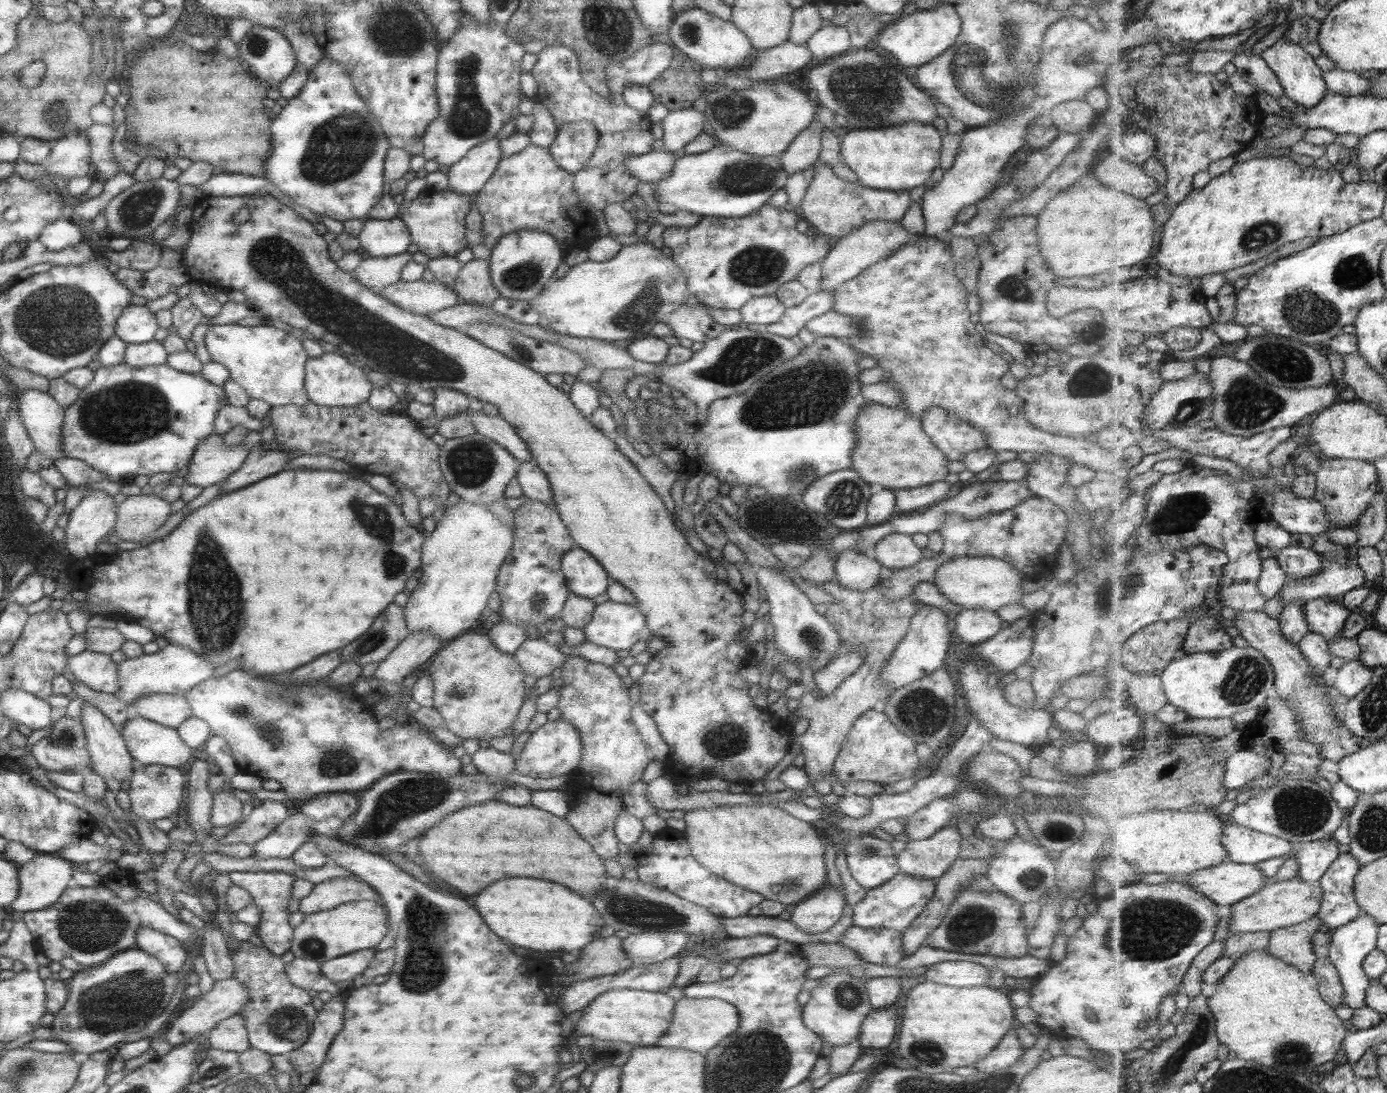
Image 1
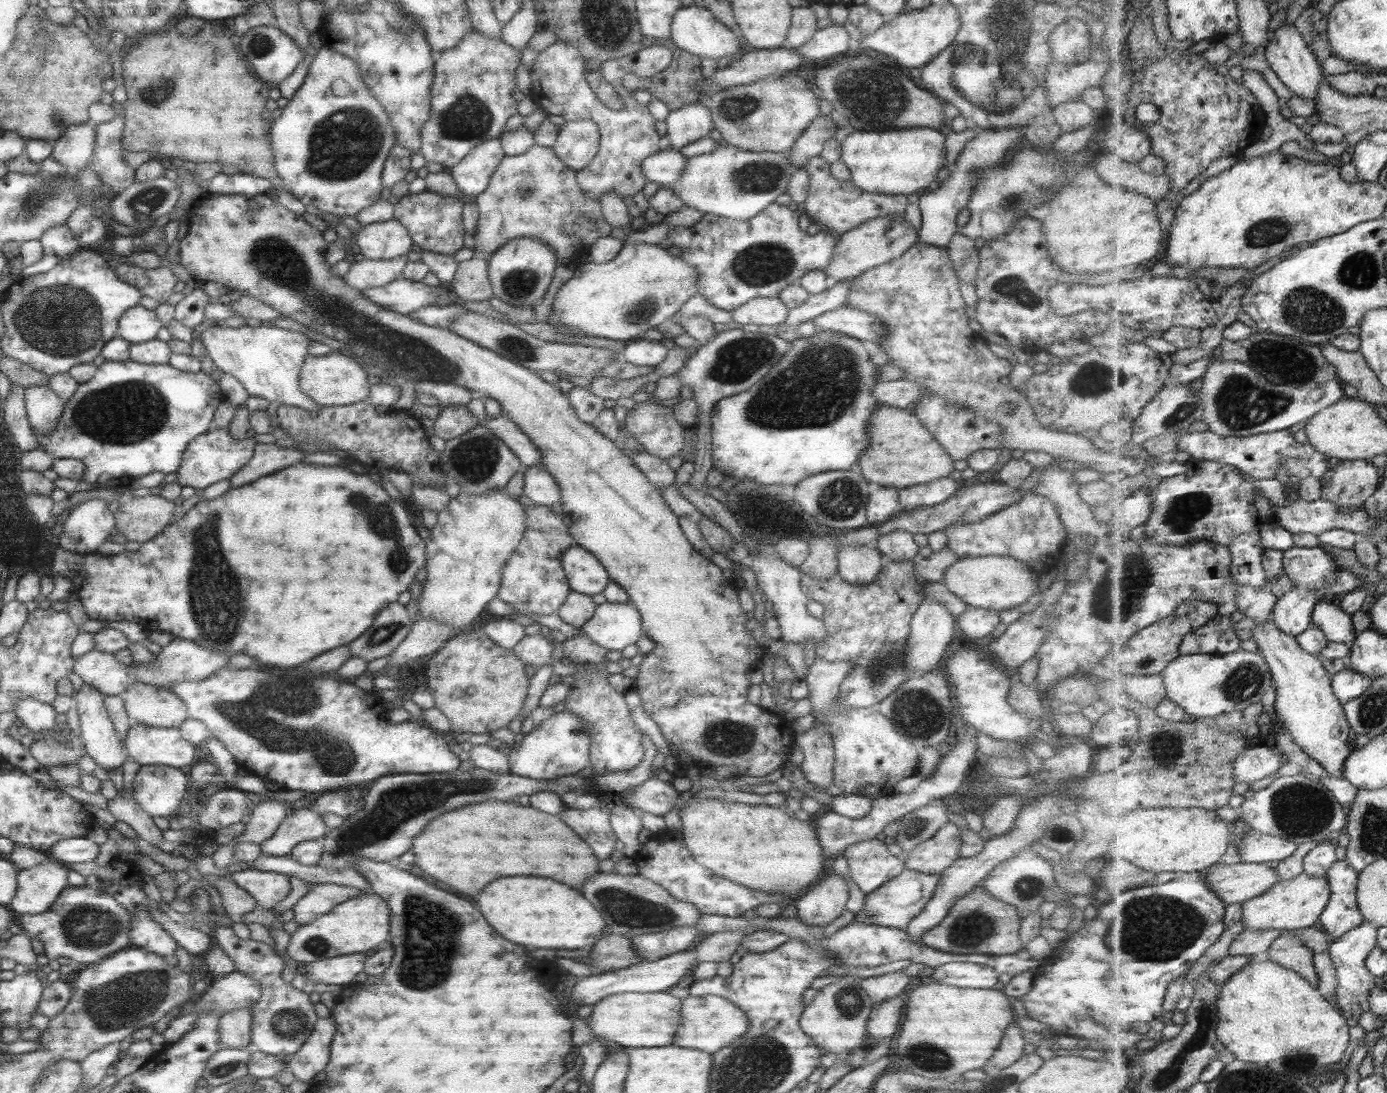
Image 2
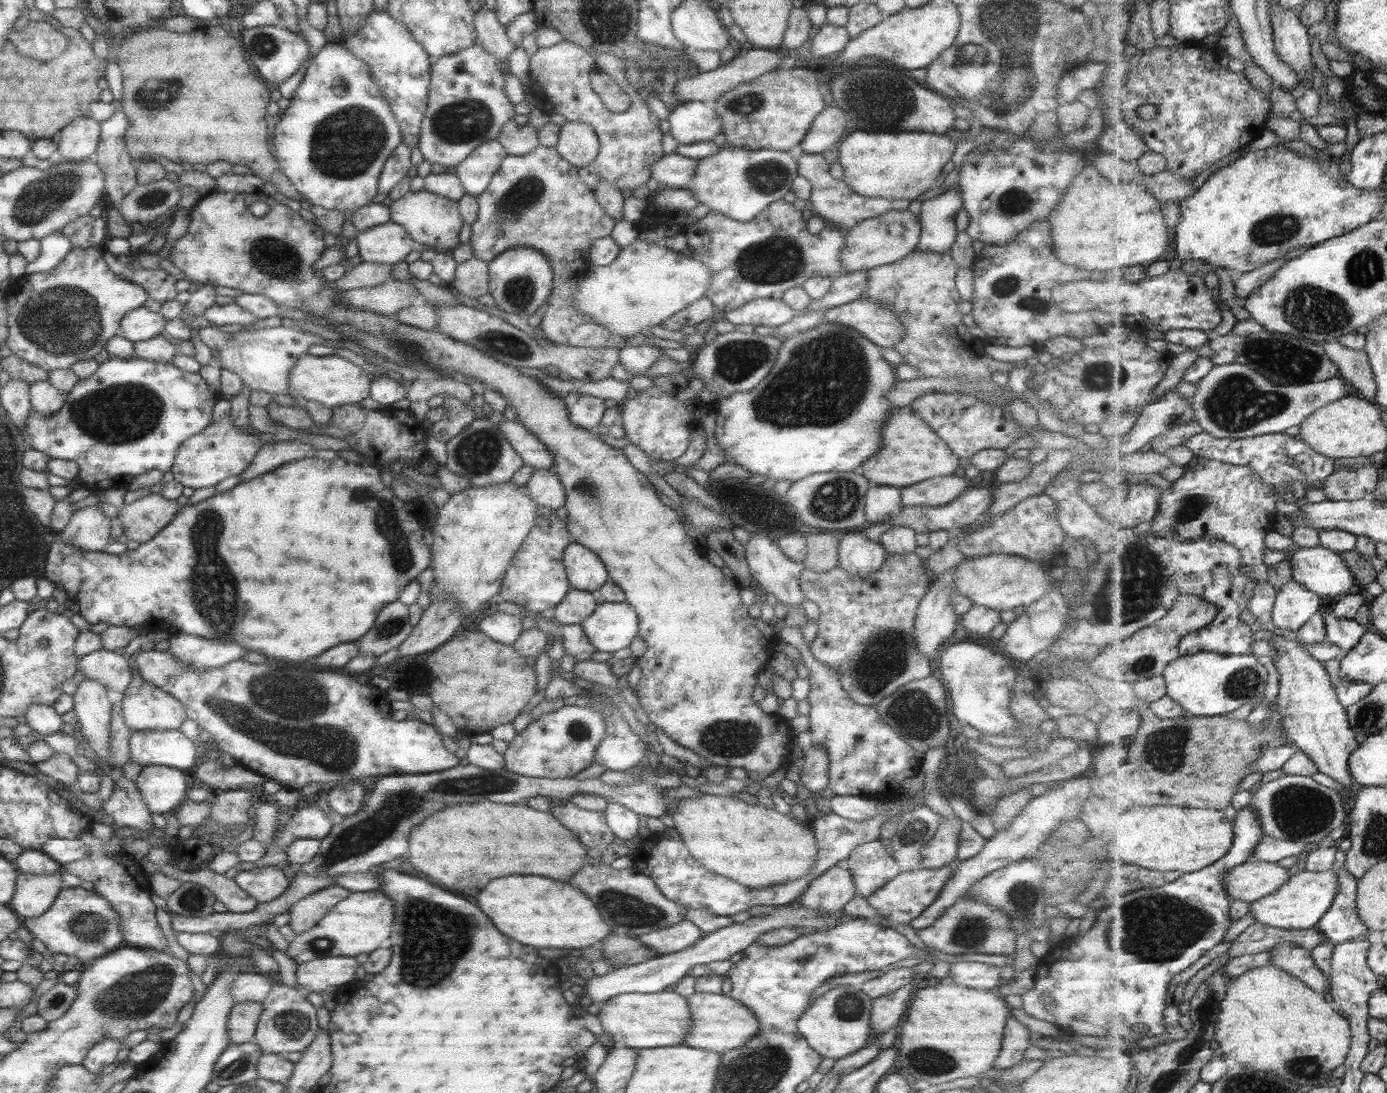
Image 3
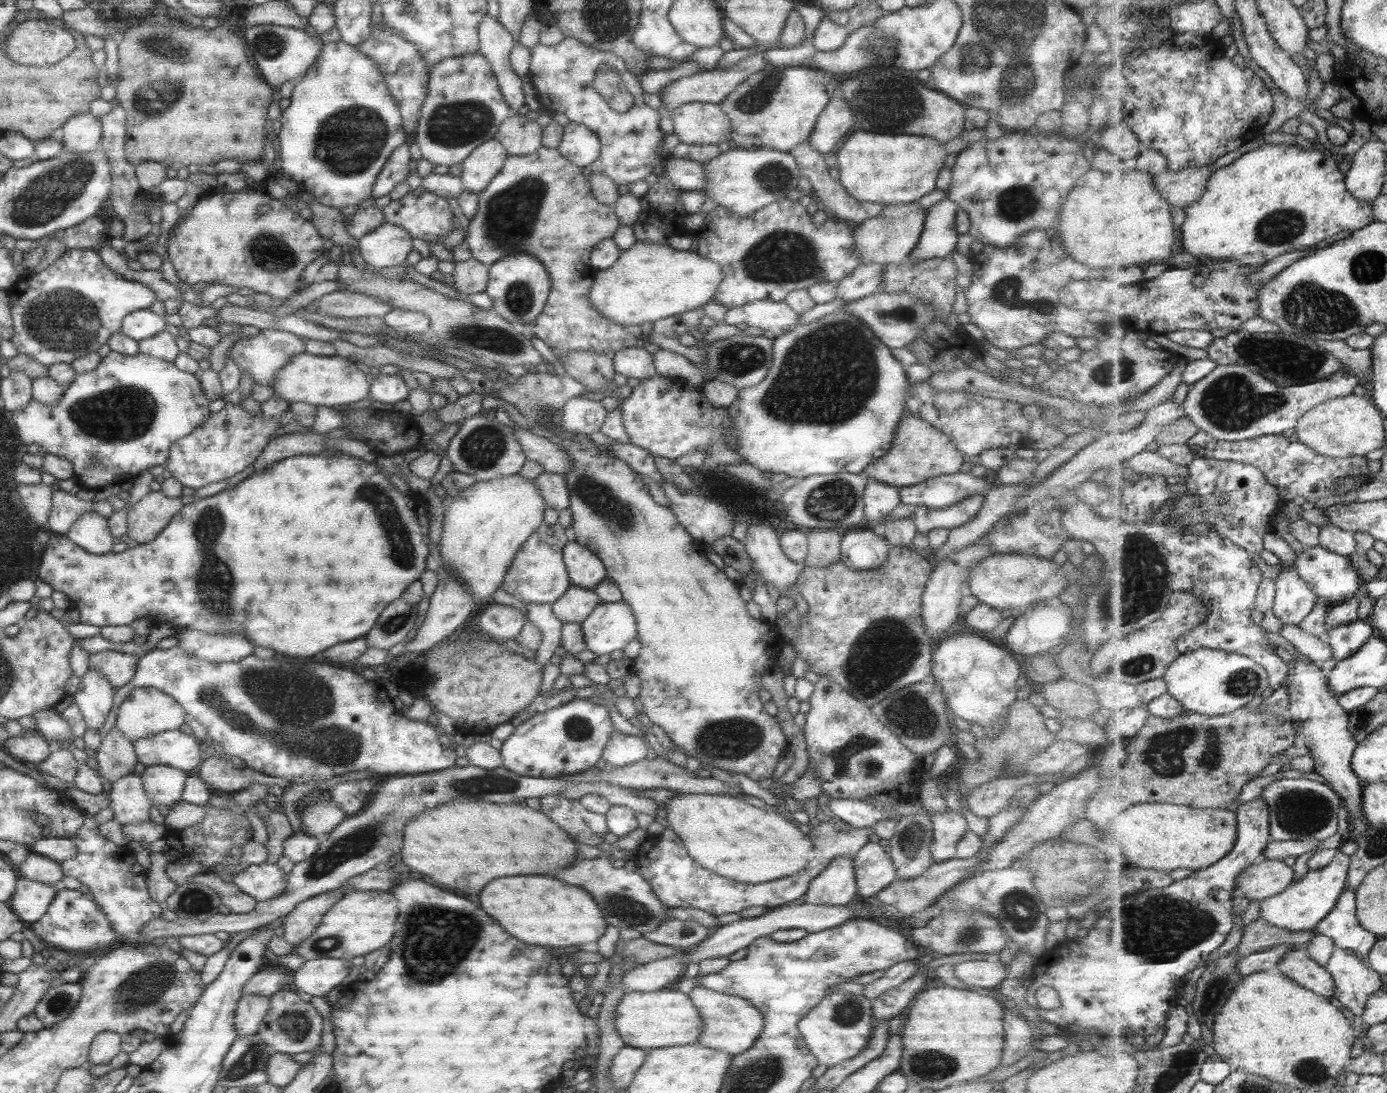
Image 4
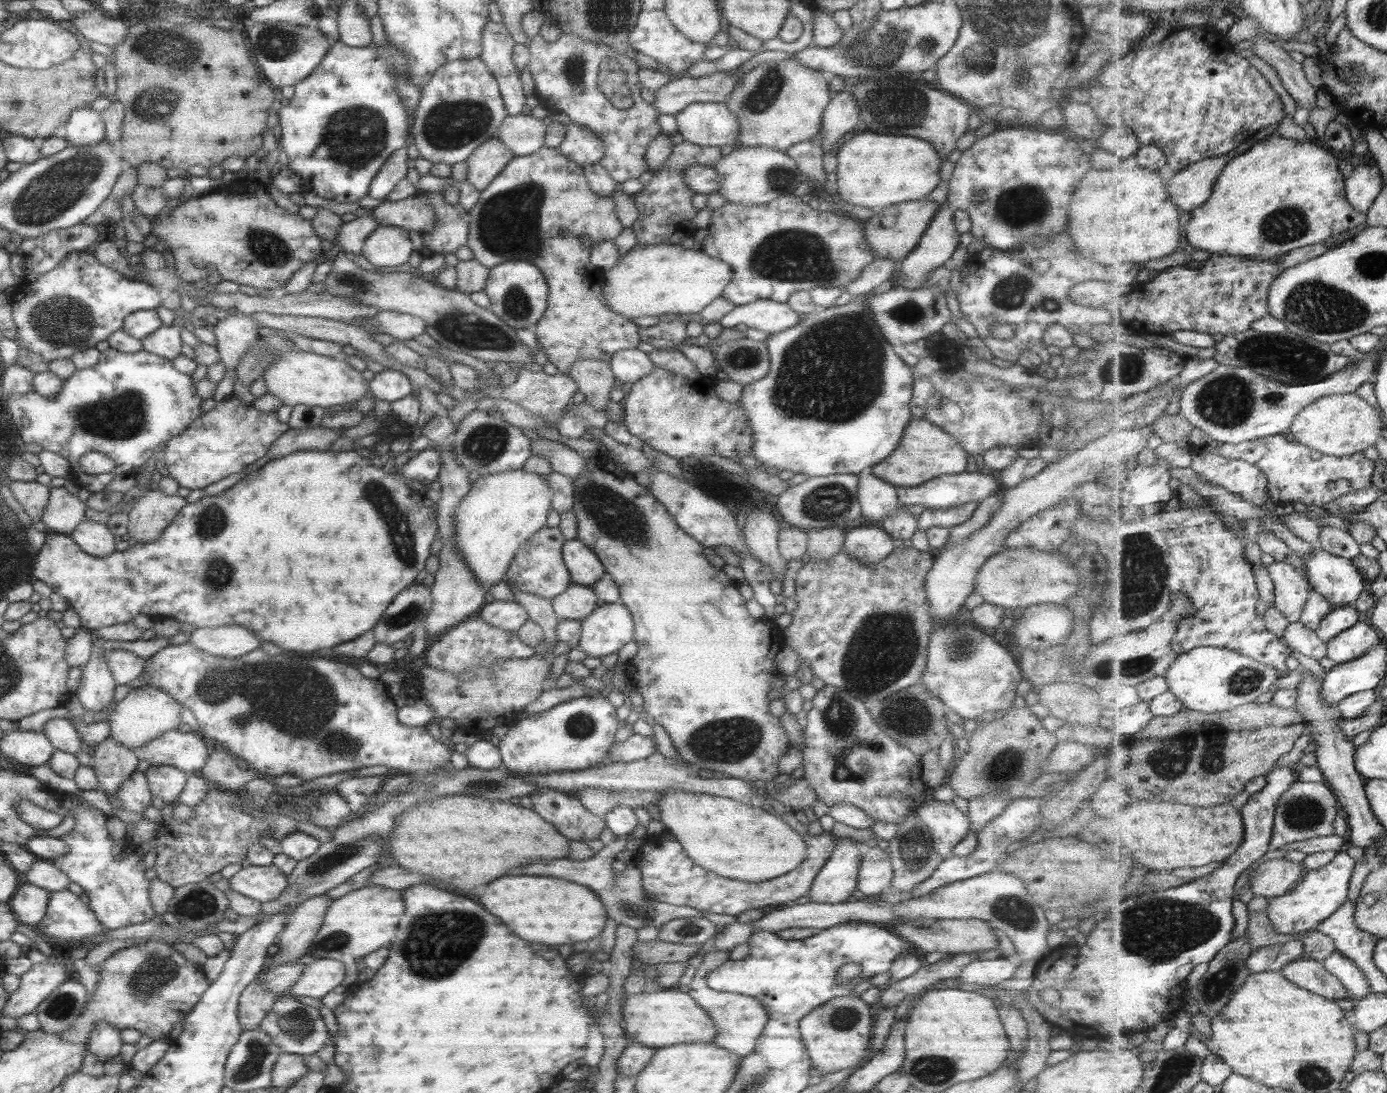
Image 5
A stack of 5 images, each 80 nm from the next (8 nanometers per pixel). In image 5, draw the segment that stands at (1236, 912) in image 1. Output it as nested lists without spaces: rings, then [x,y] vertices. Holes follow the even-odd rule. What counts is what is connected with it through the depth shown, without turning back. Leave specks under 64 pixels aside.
[[[1341,850],[1327,866],[1308,871],[1303,882],[1295,889],[1283,896],[1272,897],[1265,913],[1273,923],[1273,927],[1278,930],[1277,937],[1284,939],[1286,934],[1311,932],[1324,920],[1332,917],[1349,899],[1350,880],[1355,867],[1356,861],[1345,850]]]

